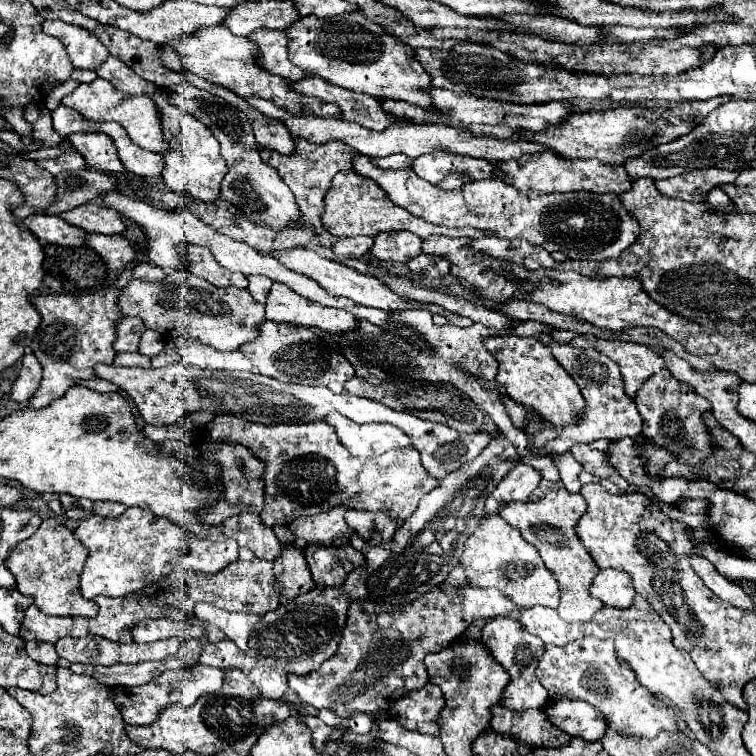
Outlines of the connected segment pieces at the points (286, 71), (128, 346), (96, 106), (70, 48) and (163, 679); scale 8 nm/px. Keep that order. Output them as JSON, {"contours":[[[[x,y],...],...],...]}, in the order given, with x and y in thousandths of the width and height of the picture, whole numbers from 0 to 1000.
{"contours":[[[[368,40],[333,42],[331,53],[336,53],[341,58],[344,85],[357,98],[368,98],[368,101],[373,101],[378,106],[386,106],[386,108],[394,108],[394,106],[410,101],[407,95],[402,95],[399,90],[394,90],[392,85],[384,82],[378,42],[368,42]]],[[[159,421],[153,429],[153,466],[183,466],[185,444],[193,437],[185,421]]],[[[127,103],[119,111],[106,111],[93,127],[87,127],[82,132],[87,140],[98,143],[101,148],[106,148],[108,153],[119,156],[119,159],[151,159],[156,164],[164,167],[164,172],[169,175],[172,185],[177,190],[183,190],[185,196],[201,198],[201,201],[220,201],[225,198],[225,190],[217,185],[214,177],[214,151],[209,146],[209,140],[196,130],[196,127],[167,127],[161,122],[156,122],[146,108]]],[[[63,26],[58,29],[58,42],[82,53],[98,90],[124,93],[143,74],[140,61],[130,56],[130,50],[122,42],[106,34],[95,34],[95,32],[77,29],[77,26]]],[[[259,878],[257,884],[246,884],[246,886],[225,886],[209,894],[209,899],[201,899],[198,905],[188,905],[177,910],[153,910],[153,931],[167,958],[185,958],[185,960],[204,958],[220,934],[225,931],[254,934],[262,926],[262,921],[288,915],[288,910],[294,910],[294,897],[296,892],[291,884],[278,884],[267,878]]]]}

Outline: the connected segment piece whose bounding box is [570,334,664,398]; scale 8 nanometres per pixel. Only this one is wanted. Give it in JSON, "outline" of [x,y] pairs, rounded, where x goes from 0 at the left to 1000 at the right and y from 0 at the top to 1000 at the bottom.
{"outline":[[[767,442],[754,455],[762,460],[788,460],[794,468],[812,476],[820,484],[825,500],[825,516],[836,526],[865,492],[873,492],[878,487],[870,466],[844,452],[796,450],[783,442]]]}

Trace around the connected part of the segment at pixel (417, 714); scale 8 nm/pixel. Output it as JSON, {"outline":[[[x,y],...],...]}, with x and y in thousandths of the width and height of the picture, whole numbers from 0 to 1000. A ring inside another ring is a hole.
{"outline":[[[574,905],[540,915],[516,934],[516,950],[524,950],[537,966],[579,974],[579,944],[587,937],[587,921]]]}

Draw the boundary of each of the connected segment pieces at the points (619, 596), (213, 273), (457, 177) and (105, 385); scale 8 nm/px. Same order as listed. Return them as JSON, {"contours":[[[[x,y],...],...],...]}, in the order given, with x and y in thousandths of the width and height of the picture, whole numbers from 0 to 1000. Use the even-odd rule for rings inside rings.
{"contours":[[[[794,754],[780,772],[780,786],[796,794],[802,802],[833,804],[841,783],[839,778],[833,778],[833,762],[828,762],[828,757]]],[[[251,325],[249,339],[251,339],[251,357],[259,365],[272,368],[278,376],[283,376],[283,378],[315,378],[315,381],[328,378],[325,365],[320,365],[317,360],[304,360],[304,357],[294,354],[283,344],[278,331],[272,331],[267,325]]],[[[594,230],[583,242],[582,249],[587,251],[601,251],[601,249],[611,249],[614,243],[623,239],[614,230]]],[[[127,503],[127,508],[124,508],[124,505],[103,505],[103,508],[111,508],[111,511],[124,513],[124,516],[130,516],[130,519],[156,519],[156,516],[159,516],[153,508],[148,508],[148,505],[143,505],[143,503]]]]}

